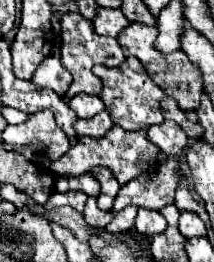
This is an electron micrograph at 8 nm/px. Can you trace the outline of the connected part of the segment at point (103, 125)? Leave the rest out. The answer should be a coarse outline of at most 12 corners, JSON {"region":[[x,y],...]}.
{"region":[[107,109],[75,121],[77,135],[101,137],[113,127]]}

